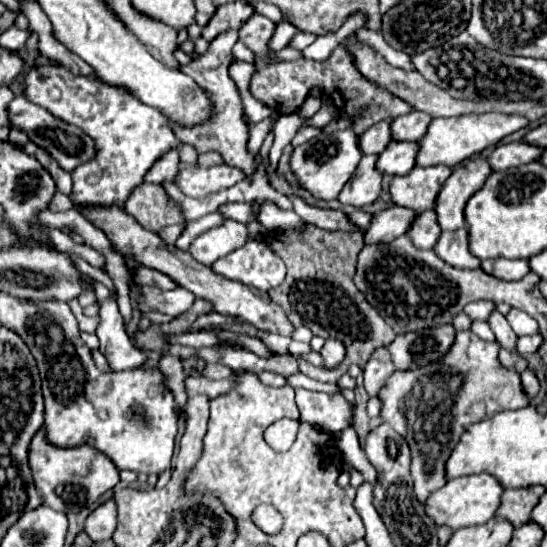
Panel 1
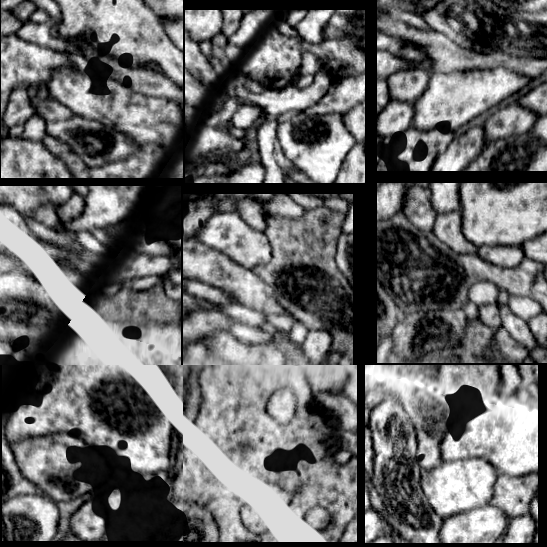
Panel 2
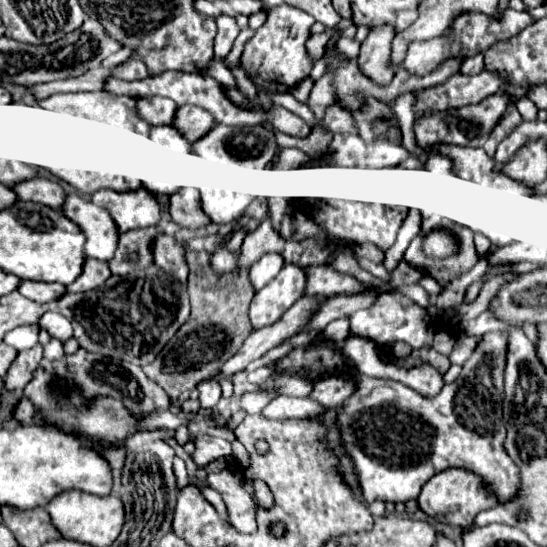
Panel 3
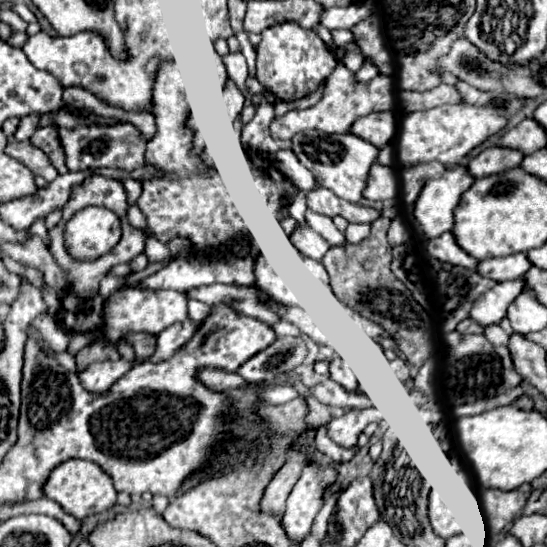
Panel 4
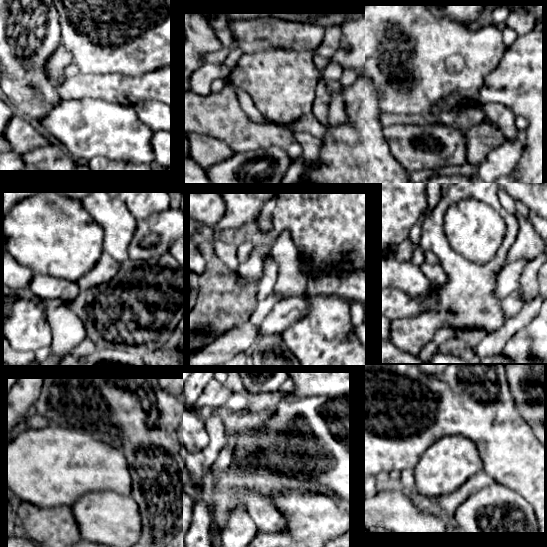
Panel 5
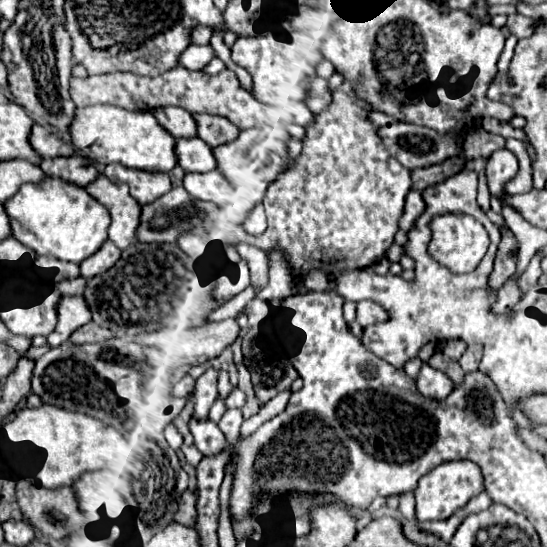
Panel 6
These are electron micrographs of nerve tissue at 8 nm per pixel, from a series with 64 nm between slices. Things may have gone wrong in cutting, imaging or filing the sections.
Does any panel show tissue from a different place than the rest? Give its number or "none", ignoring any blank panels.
none

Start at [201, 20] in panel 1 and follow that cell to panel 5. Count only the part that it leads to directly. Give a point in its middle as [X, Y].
[330, 42]

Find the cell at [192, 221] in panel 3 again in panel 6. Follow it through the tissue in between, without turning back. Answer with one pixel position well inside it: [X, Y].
[211, 186]

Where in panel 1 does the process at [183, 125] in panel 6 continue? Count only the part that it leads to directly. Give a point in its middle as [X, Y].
[413, 127]

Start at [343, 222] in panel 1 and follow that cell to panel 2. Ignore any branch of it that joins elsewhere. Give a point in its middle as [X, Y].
[307, 202]

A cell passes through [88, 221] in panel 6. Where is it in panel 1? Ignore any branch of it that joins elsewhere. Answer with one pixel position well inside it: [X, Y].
[517, 214]

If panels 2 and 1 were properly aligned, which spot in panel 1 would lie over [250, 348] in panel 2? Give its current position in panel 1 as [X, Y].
[274, 363]

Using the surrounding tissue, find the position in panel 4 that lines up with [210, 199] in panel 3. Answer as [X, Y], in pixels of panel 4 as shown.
[363, 177]

